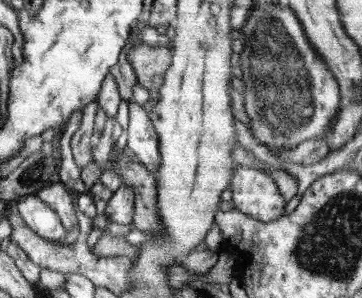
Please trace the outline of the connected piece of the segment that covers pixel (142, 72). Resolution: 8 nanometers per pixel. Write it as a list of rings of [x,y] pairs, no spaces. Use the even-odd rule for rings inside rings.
[[[144,42],[129,50],[129,59],[137,74],[140,86],[159,90],[167,70],[171,68],[174,50],[162,46],[150,46]]]

